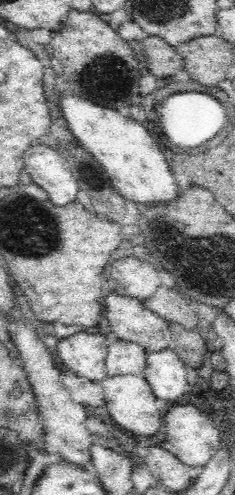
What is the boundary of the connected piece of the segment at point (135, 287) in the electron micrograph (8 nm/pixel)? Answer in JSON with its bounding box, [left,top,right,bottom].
[109,255,162,301]

